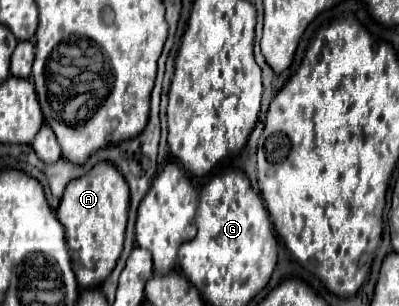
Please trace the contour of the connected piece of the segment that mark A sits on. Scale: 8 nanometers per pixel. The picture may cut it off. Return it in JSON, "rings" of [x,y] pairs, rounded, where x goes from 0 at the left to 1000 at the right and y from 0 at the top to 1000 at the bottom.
{"rings":[[[246,529],[216,575],[175,588],[175,601],[165,608],[140,699],[165,745],[180,876],[206,941],[251,935],[291,869],[311,797],[321,660],[321,601],[311,575],[286,549],[286,536]]]}

